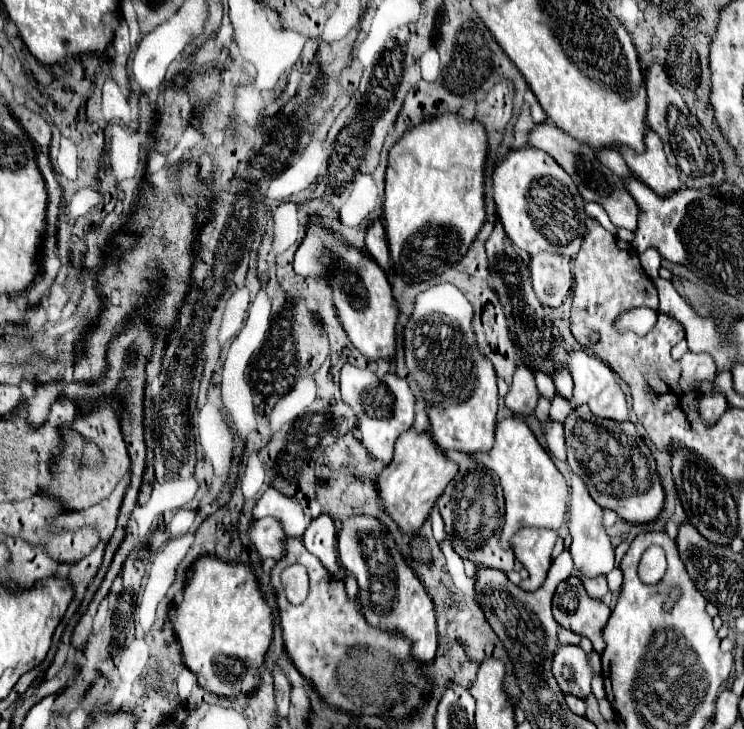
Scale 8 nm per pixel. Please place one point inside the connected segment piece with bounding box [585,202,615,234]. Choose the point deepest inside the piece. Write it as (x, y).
(593, 209)

